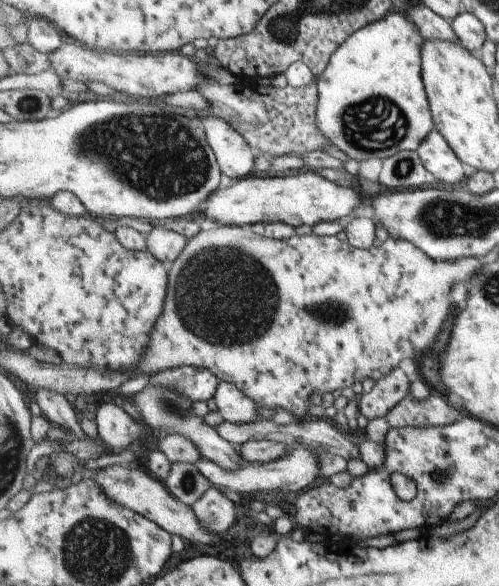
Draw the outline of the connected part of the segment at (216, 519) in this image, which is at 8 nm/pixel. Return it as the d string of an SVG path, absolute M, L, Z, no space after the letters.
M213 485L191 507L198 519L215 534L225 533L237 521L235 502Z

